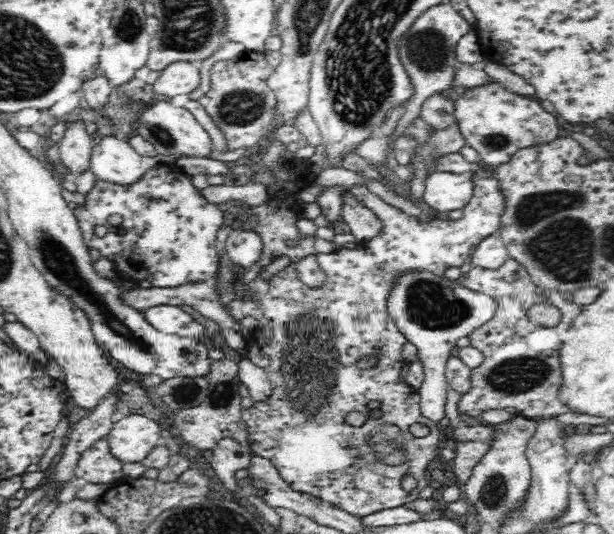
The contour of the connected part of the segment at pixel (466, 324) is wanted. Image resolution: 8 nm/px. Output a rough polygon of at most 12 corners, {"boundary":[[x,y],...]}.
{"boundary":[[431,272],[396,280],[388,313],[424,363],[421,414],[446,417],[447,360],[494,318],[488,293]]}

